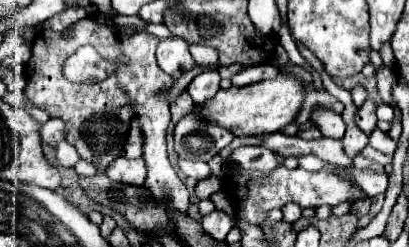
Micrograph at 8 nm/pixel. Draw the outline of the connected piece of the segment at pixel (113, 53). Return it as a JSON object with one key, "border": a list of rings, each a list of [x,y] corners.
{"border":[[[91,18],[77,22],[67,38],[57,32],[41,32],[33,42],[33,54],[27,62],[25,78],[25,98],[37,108],[45,110],[49,118],[59,118],[65,122],[65,140],[77,148],[79,156],[97,166],[99,172],[105,172],[107,166],[121,156],[129,124],[133,120],[133,108],[127,104],[127,96],[117,86],[117,78],[109,76],[103,82],[93,84],[75,84],[65,80],[63,64],[65,60],[77,52],[77,48],[91,44],[101,58],[115,60],[117,58],[117,34],[105,26],[95,24]]]}

